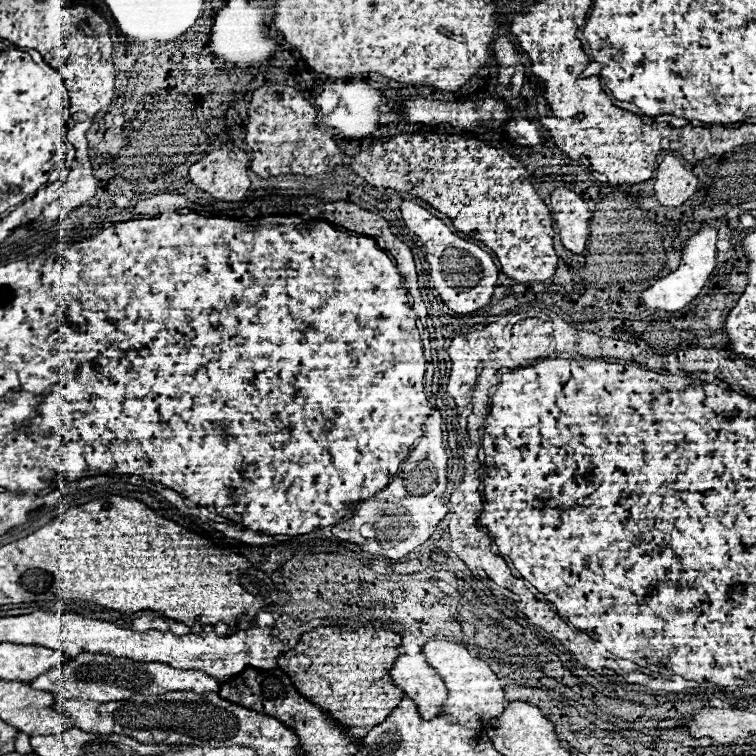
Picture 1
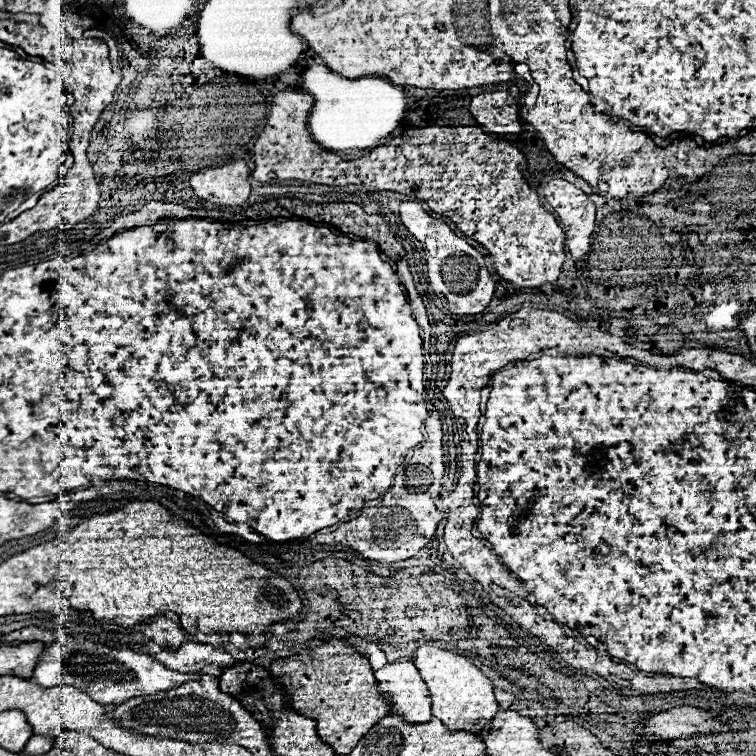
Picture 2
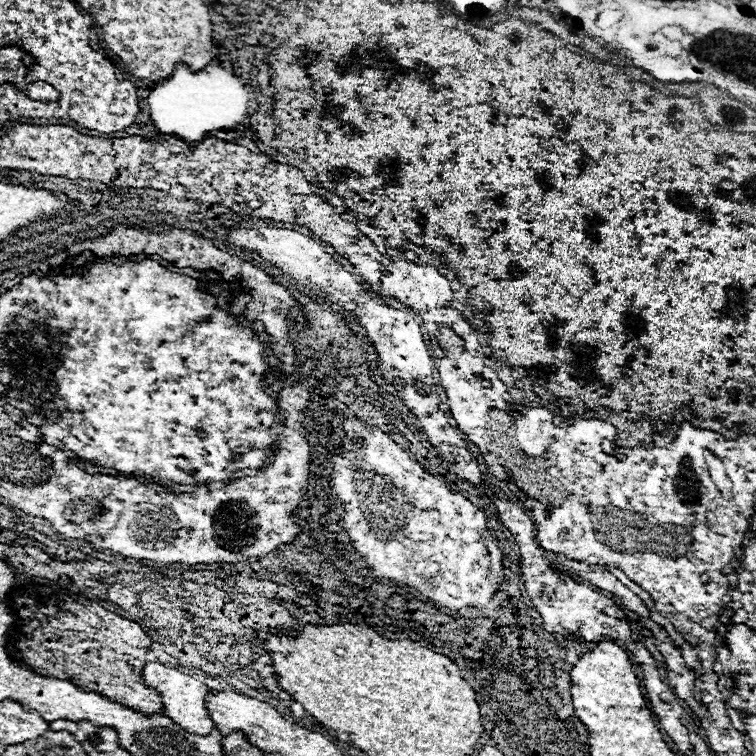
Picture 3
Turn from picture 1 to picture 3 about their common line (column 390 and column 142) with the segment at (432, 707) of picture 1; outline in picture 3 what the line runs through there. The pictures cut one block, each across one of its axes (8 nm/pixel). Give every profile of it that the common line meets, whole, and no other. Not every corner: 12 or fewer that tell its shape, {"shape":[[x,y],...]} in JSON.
{"shape":[[146,662],[142,678],[162,714],[186,732],[208,734],[204,694],[194,676]]}

